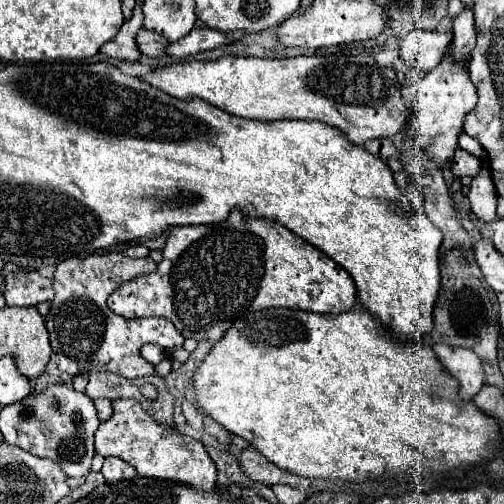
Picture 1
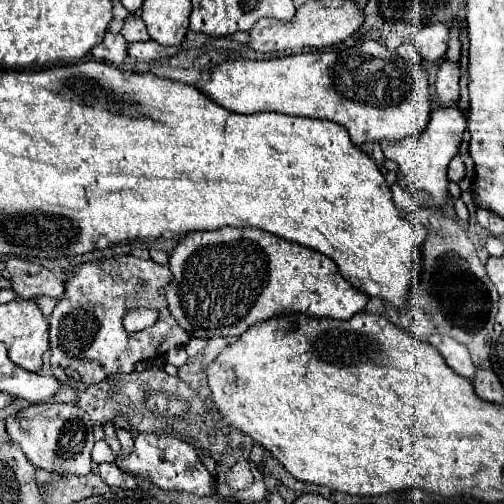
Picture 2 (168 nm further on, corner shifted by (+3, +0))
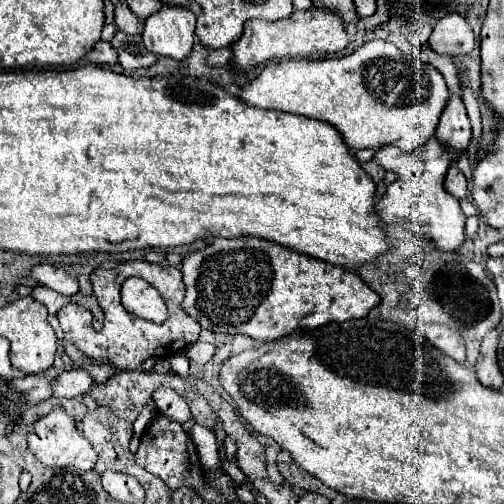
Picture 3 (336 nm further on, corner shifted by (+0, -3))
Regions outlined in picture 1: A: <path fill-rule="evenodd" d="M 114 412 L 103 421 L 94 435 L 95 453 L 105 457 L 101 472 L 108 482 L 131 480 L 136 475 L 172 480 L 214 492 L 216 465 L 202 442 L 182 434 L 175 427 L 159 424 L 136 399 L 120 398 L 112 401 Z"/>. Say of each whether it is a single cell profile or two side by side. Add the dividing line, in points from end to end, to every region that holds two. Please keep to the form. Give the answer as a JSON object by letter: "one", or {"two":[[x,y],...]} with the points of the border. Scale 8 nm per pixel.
{"A":{"two":[[105,457],[112,455],[123,459],[137,474]]}}

